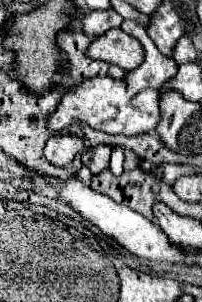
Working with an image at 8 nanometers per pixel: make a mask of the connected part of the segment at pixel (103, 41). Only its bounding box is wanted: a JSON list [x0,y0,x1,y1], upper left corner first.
[88,30,144,70]

